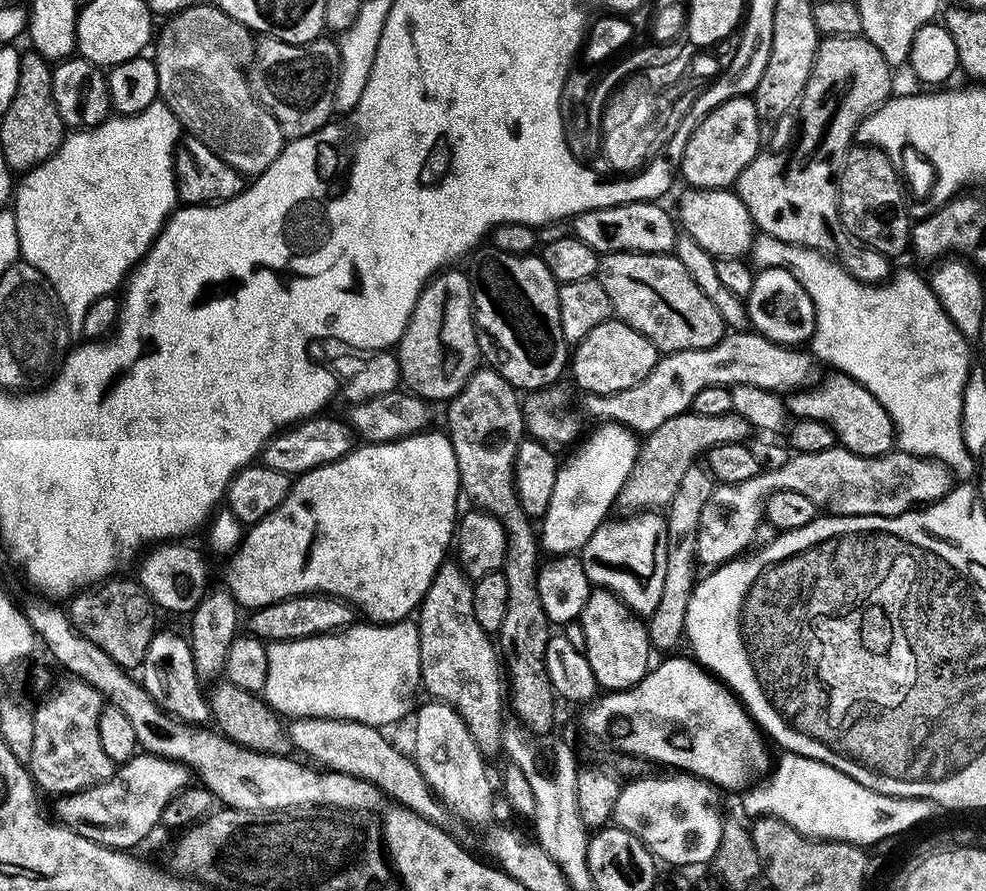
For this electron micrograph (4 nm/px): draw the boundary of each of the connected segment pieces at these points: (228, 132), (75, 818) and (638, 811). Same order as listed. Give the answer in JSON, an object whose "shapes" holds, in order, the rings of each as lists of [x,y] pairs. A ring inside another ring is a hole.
{"shapes":[[[[214,4],[188,8],[171,20],[174,32],[161,42],[158,56],[154,58],[159,73],[160,96],[191,137],[206,143],[216,155],[245,177],[263,177],[283,154],[286,137],[274,116],[253,95],[245,71],[241,71],[230,58],[230,44],[251,39],[252,33]]],[[[137,754],[130,763],[119,765],[116,775],[108,783],[57,799],[55,819],[104,848],[136,850],[156,827],[161,827],[170,802],[191,787],[190,778],[191,771],[184,764],[161,756]]],[[[664,774],[668,776],[645,775],[625,783],[618,798],[614,817],[615,827],[626,830],[642,841],[661,865],[673,864],[673,869],[688,870],[699,864],[711,865],[722,846],[723,826],[726,810],[720,805],[721,789],[706,780],[687,774]]]]}

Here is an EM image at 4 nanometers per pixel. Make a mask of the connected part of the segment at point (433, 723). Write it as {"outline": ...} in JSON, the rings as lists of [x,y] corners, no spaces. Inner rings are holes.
{"outline":[[[428,702],[415,713],[416,752],[414,759],[422,770],[433,792],[452,809],[457,817],[472,824],[493,823],[496,796],[492,793],[492,780],[488,777],[486,757],[474,740],[466,722],[448,704]]]}

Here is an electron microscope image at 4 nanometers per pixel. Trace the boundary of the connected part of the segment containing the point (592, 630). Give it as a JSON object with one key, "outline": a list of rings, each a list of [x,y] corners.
{"outline":[[[593,591],[580,619],[581,626],[586,638],[584,650],[601,689],[611,693],[628,691],[648,676],[654,649],[647,625],[615,593]]]}

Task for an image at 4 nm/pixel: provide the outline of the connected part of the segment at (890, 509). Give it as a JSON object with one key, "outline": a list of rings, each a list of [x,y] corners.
{"outline":[[[842,446],[816,454],[798,454],[780,469],[763,471],[758,477],[736,485],[719,485],[708,502],[698,534],[698,559],[709,568],[723,567],[731,560],[740,558],[757,541],[758,532],[767,517],[767,504],[779,492],[800,493],[810,498],[820,510],[832,516],[903,516],[918,505],[936,503],[949,495],[955,487],[956,478],[952,469],[940,460],[925,460],[896,450],[878,459],[870,459],[847,451]]]}

